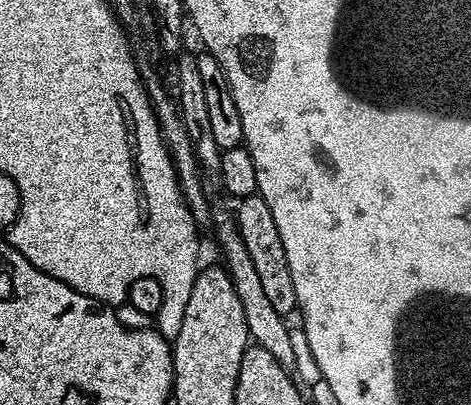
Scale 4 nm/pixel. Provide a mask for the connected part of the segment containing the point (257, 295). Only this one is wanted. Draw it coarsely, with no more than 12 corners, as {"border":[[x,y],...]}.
{"border":[[213,209],[248,337],[285,368],[296,346],[285,315],[266,297],[233,211]]}

